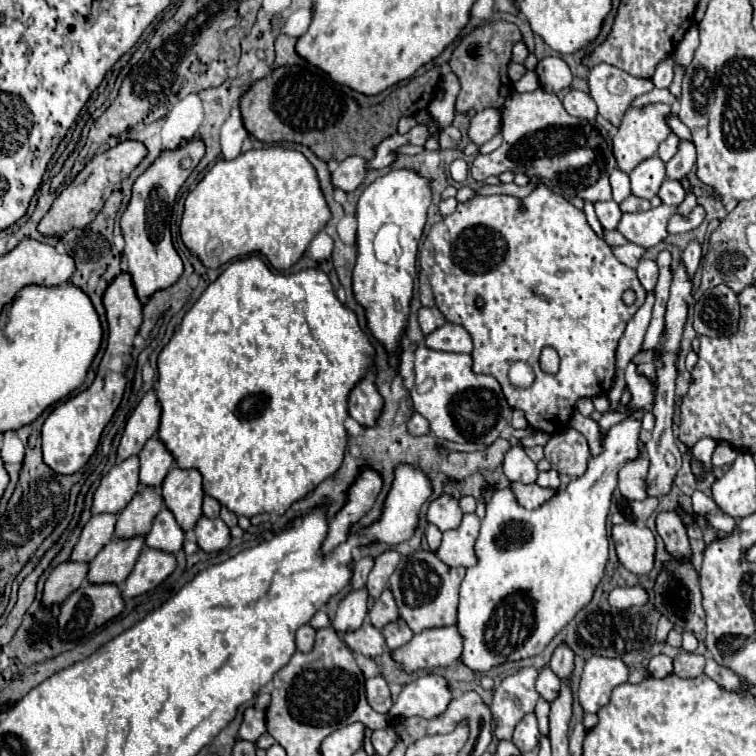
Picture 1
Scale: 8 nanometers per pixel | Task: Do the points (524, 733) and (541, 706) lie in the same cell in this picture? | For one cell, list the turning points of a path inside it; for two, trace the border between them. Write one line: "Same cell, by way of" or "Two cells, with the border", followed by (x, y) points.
Two cells, with the border (535, 713), (538, 720), (541, 736)

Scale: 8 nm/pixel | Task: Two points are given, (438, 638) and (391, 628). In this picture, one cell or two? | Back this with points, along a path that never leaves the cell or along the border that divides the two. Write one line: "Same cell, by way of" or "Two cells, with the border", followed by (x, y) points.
Two cells, with the border (391, 653), (396, 651), (396, 649), (400, 649), (400, 647), (407, 645), (412, 640), (412, 637), (415, 634)

